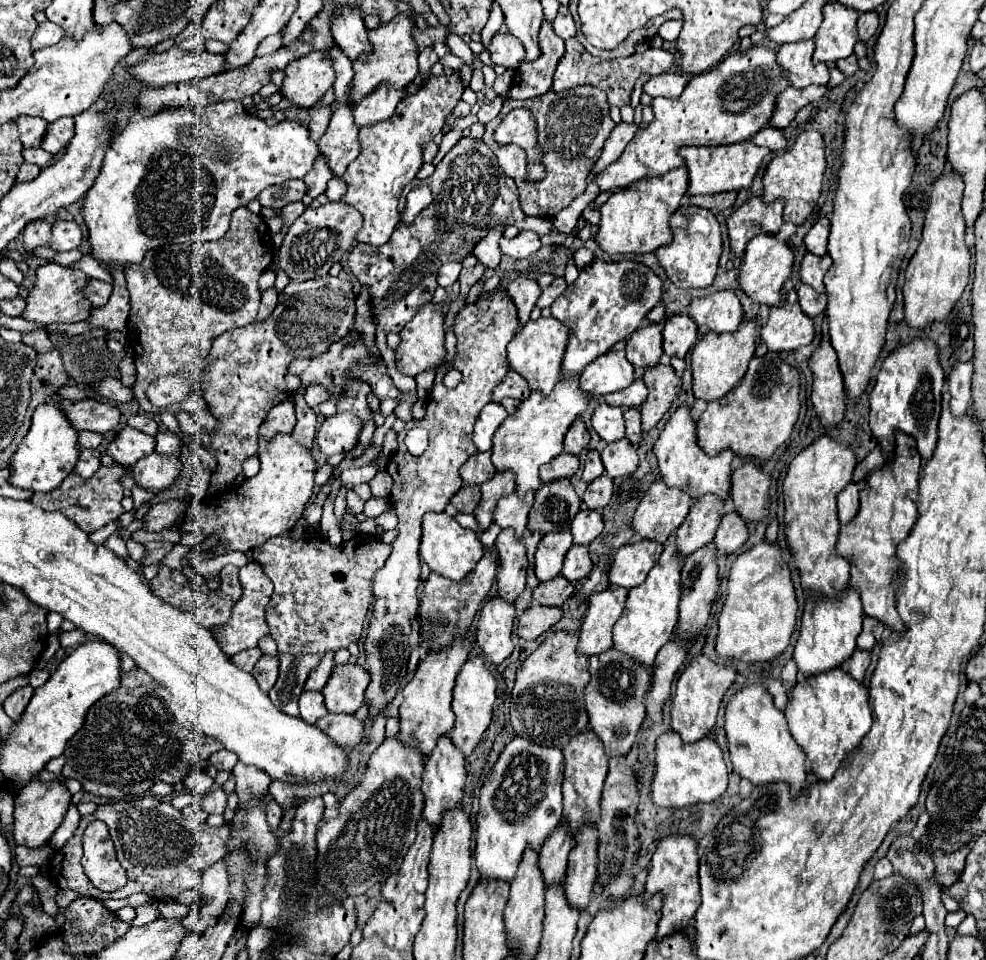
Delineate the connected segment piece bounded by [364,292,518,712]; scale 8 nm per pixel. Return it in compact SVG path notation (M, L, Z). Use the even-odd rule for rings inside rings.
M494 292L490 298L478 300L474 304L466 304L458 316L456 316L456 326L454 326L454 334L456 334L456 358L452 362L450 368L458 370L462 374L460 384L450 390L442 384L442 378L446 376L446 372L450 370L448 366L442 366L436 370L436 378L434 378L434 386L432 392L426 398L426 416L424 420L418 420L416 426L422 426L428 430L430 436L430 444L426 448L426 452L422 456L412 456L404 444L404 436L408 432L408 422L406 428L398 434L398 444L400 448L390 456L388 468L386 472L392 476L394 480L394 488L392 494L388 498L392 510L398 516L398 538L392 542L392 554L388 558L388 562L384 564L382 570L378 570L372 578L372 592L374 592L374 612L368 624L368 634L364 640L364 650L366 650L366 668L370 672L370 684L366 690L366 706L370 710L384 710L388 706L390 700L394 700L396 692L400 690L404 678L406 678L406 664L408 664L408 636L412 630L412 620L416 618L416 610L418 610L418 596L416 596L416 588L420 582L420 556L418 556L418 548L420 548L420 536L422 536L422 516L426 512L442 512L446 508L446 504L450 502L450 498L460 490L462 486L462 478L458 474L460 466L472 456L476 454L476 446L472 442L472 430L474 430L474 422L480 414L480 410L490 402L490 394L492 390L504 380L504 376L508 374L508 360L506 360L506 346L508 342L514 338L518 330L518 316L516 316L516 306L512 304L512 300L508 298L506 292Z

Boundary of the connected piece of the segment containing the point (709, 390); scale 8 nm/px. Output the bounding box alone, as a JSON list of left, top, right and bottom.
[690,320,756,400]

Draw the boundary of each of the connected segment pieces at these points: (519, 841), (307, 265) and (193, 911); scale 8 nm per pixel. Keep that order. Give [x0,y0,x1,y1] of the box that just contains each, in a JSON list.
[[474,738,562,882],[272,202,362,282],[182,858,228,934]]

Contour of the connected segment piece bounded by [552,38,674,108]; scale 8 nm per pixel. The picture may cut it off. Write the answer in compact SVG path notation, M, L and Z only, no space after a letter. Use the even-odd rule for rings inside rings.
M570 38L566 42L566 52L564 56L560 58L558 62L558 68L556 68L556 74L554 74L554 86L552 90L566 90L566 88L574 88L574 86L580 86L580 84L590 84L590 86L596 86L600 90L606 92L608 96L608 104L610 106L626 106L630 104L630 94L632 94L632 88L634 88L634 82L638 80L640 74L664 74L672 68L674 64L674 56L662 48L648 48L644 54L632 54L628 58L616 58L616 60L600 60L592 54L588 54L584 50L584 46L576 40L576 38Z

